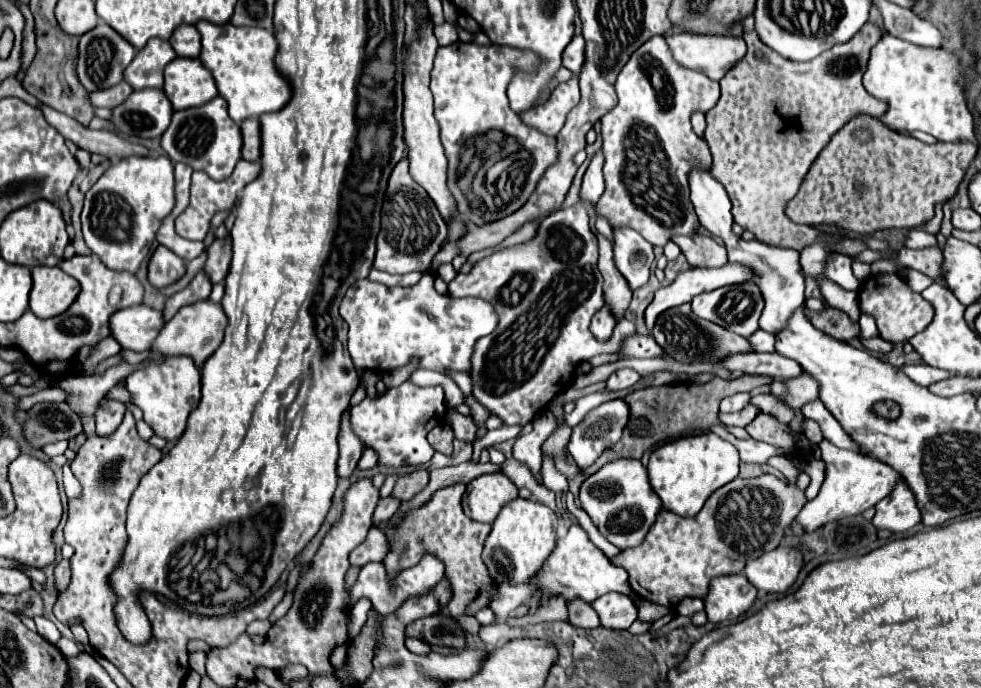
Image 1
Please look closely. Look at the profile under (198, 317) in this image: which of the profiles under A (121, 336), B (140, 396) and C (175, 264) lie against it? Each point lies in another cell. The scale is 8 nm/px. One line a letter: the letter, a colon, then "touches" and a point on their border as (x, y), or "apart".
A: touches (158, 333)
B: touches (185, 355)
C: apart

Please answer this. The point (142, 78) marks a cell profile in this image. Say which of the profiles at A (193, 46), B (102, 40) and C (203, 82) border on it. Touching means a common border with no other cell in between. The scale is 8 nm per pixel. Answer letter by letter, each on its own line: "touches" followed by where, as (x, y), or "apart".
A: touches (172, 48)
B: touches (127, 65)
C: touches (163, 71)

